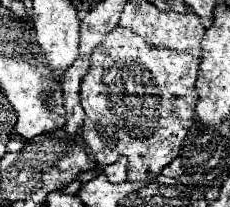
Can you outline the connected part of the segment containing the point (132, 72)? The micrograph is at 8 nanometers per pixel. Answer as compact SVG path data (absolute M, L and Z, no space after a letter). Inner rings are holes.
M113 28L105 42L101 42L93 56L91 68L81 82L81 104L85 108L85 122L81 126L81 136L91 148L91 154L97 164L113 164L119 156L127 158L129 180L151 180L155 178L163 166L173 162L179 154L181 138L191 128L195 120L195 80L197 80L199 60L189 54L173 54L165 48L145 44L137 34L127 28ZM125 92L163 92L161 96L153 94L125 94Z

